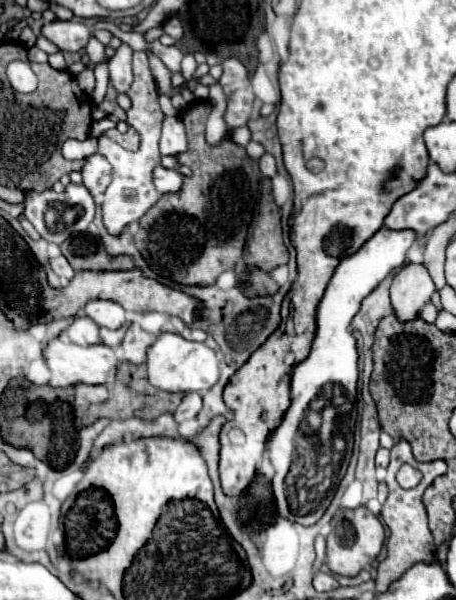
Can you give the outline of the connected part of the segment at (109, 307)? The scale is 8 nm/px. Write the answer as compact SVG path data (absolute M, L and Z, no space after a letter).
M91 301L85 305L87 317L91 317L99 327L119 329L127 321L127 311L113 301Z

